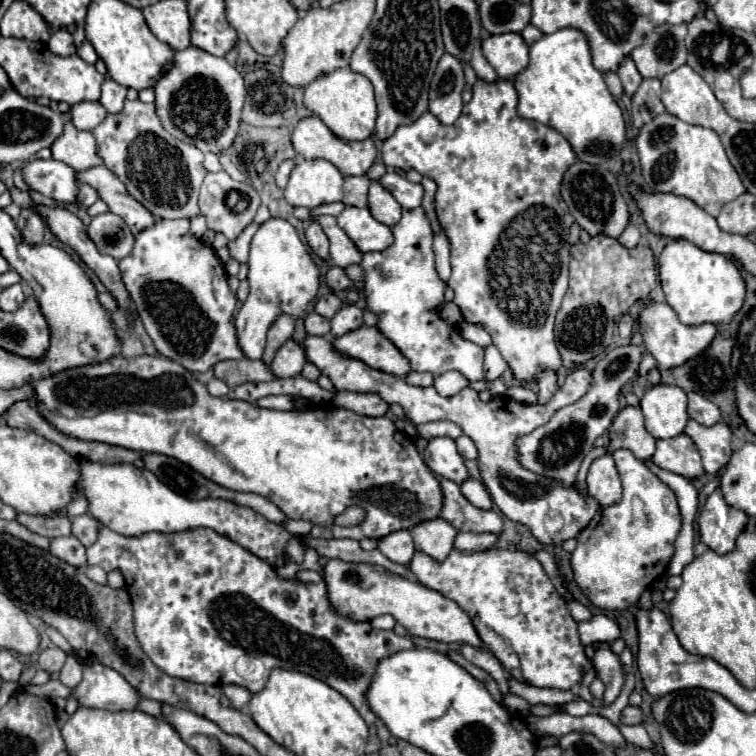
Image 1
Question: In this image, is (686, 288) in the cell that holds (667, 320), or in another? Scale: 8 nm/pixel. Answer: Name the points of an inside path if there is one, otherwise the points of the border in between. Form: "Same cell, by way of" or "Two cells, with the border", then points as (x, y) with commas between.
Two cells, with the border (666, 303), (676, 311), (682, 324), (699, 326), (700, 324), (712, 323), (717, 325)

